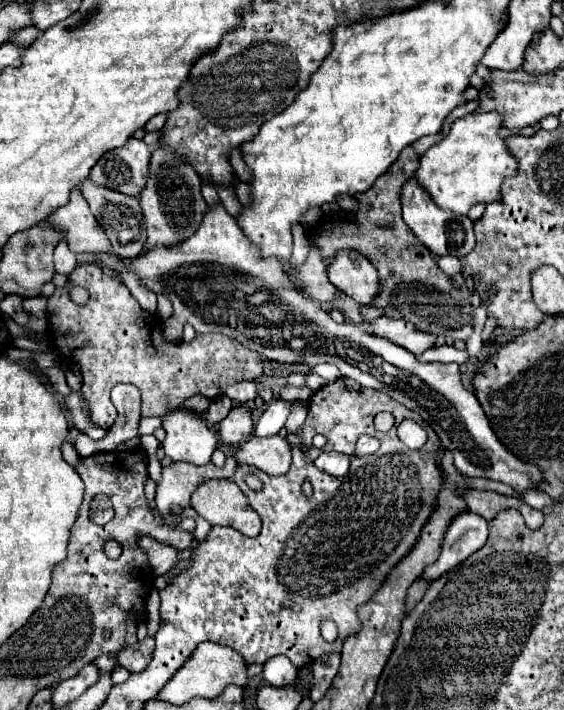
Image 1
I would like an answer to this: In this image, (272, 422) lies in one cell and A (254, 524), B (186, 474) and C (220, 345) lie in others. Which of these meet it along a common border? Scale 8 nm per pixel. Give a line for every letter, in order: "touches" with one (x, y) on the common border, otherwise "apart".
A: apart
B: apart
C: apart

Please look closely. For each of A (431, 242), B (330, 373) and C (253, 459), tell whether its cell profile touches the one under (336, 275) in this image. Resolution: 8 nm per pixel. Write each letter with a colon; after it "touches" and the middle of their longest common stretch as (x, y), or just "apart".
A: apart
B: apart
C: apart

